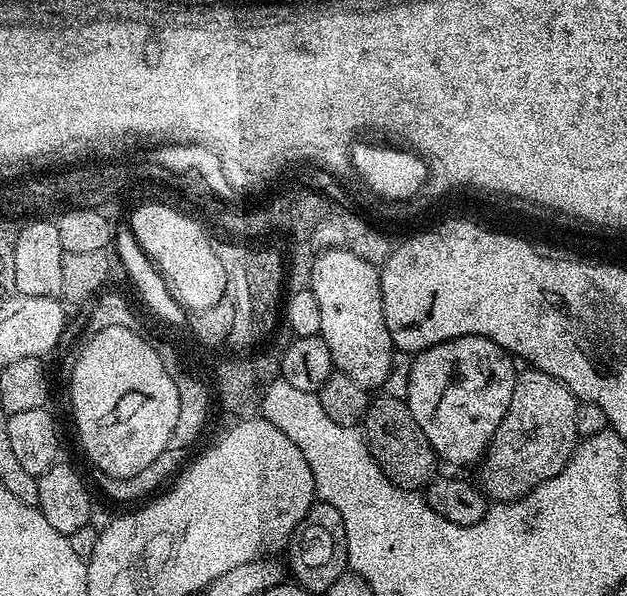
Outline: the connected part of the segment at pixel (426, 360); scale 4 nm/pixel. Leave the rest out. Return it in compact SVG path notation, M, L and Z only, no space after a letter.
M476 335L441 341L421 350L413 358L405 402L412 415L416 415L420 431L428 435L428 443L432 443L435 454L441 460L443 457L454 465L470 465L473 461L474 464L481 462L485 457L486 449L508 411L508 403L512 403L512 391L516 380L514 364L515 358L495 341Z

